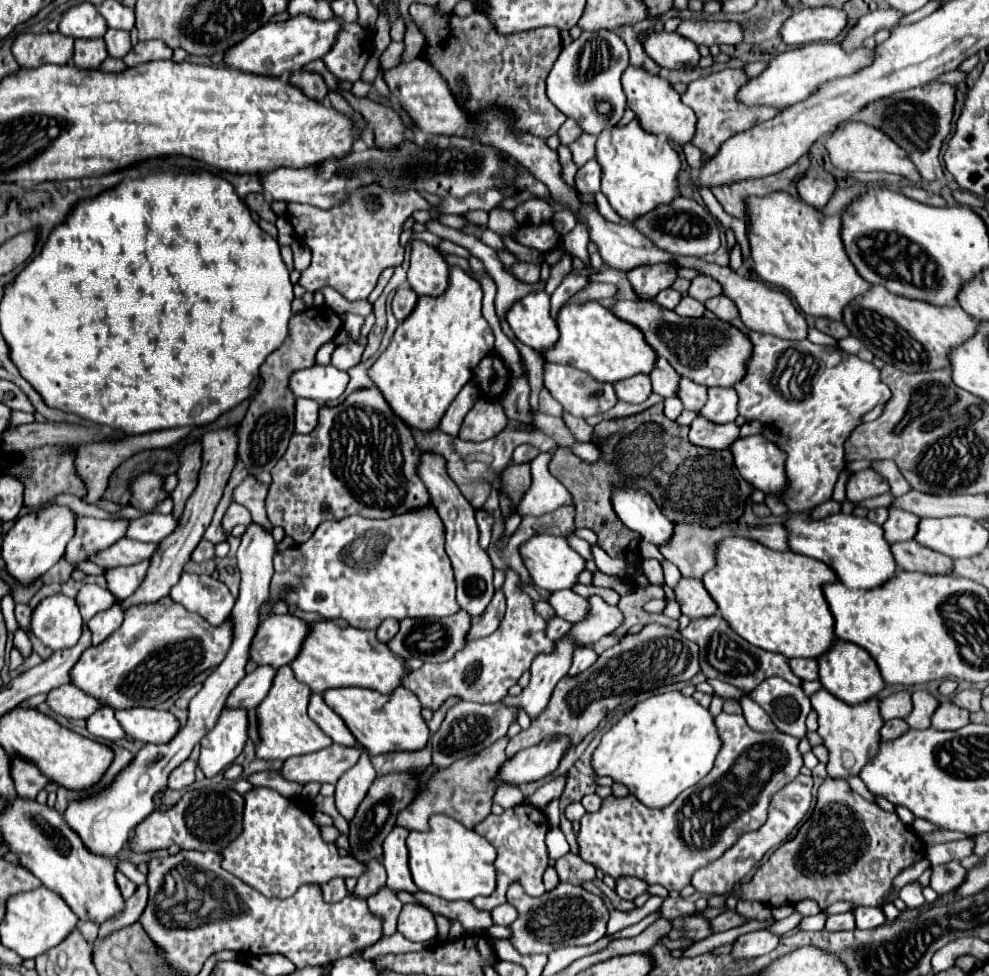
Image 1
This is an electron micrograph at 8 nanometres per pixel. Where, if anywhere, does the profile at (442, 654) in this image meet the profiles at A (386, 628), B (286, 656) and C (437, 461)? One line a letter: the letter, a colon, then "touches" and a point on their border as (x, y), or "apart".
A: touches (396, 632)
B: apart
C: touches (465, 611)

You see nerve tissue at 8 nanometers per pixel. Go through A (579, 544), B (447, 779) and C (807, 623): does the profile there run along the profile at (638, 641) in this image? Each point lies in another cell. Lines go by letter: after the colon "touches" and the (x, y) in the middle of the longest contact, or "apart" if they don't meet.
A: apart
B: touches (505, 749)
C: apart

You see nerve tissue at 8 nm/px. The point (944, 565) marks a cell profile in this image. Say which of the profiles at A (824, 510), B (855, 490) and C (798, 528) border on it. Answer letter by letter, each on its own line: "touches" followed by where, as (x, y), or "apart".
A: apart
B: apart
C: touches (893, 558)

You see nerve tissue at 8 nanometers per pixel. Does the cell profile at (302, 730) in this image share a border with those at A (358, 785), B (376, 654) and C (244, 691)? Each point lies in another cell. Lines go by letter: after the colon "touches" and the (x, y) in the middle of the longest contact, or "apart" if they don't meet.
A: apart
B: touches (298, 679)
C: touches (270, 689)

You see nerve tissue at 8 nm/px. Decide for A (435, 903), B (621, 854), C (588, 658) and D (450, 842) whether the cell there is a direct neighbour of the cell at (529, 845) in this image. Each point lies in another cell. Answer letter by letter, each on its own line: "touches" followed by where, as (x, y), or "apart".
A: touches (477, 907)
B: apart
C: apart
D: touches (493, 863)

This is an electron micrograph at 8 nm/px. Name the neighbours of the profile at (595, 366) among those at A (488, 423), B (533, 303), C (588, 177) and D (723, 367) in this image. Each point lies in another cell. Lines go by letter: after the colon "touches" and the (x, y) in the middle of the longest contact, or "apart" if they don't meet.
A: apart
B: touches (558, 338)
C: apart
D: touches (638, 329)

